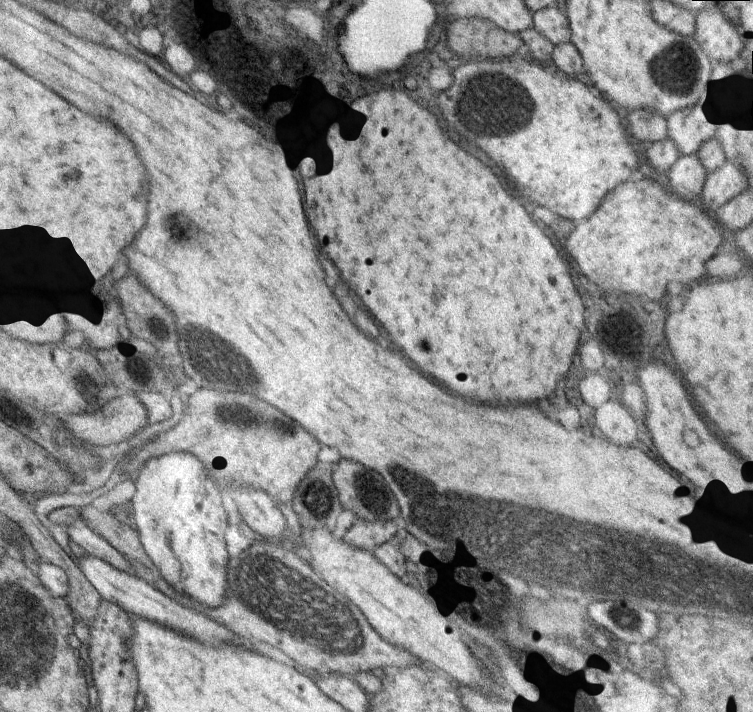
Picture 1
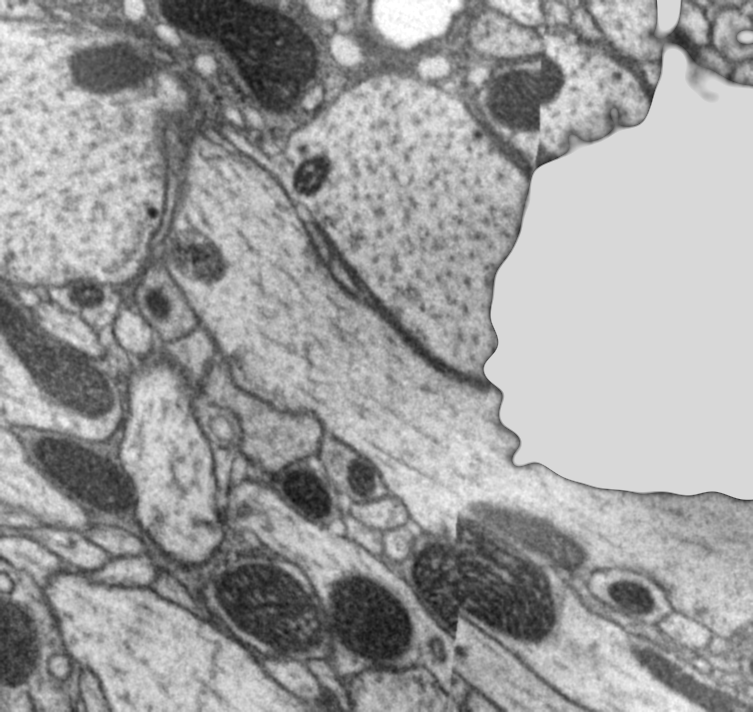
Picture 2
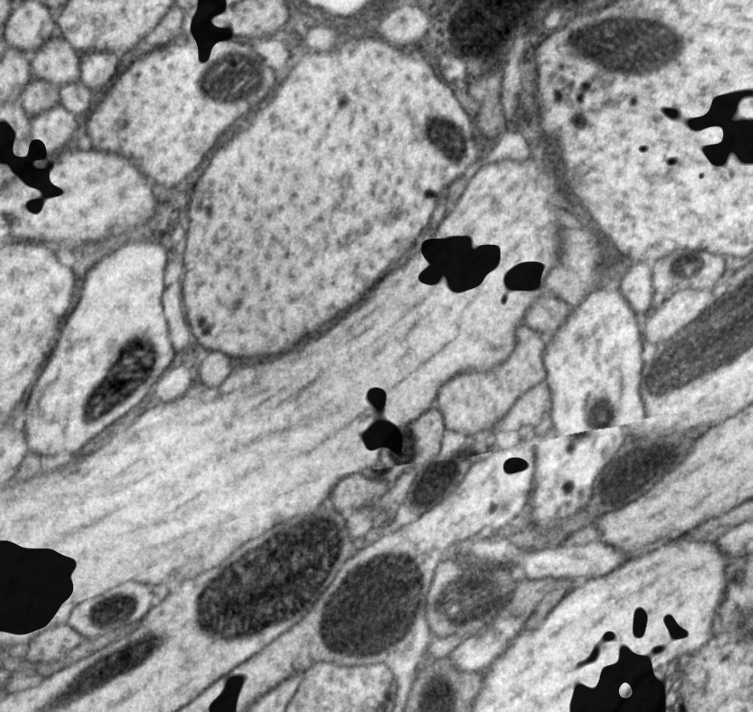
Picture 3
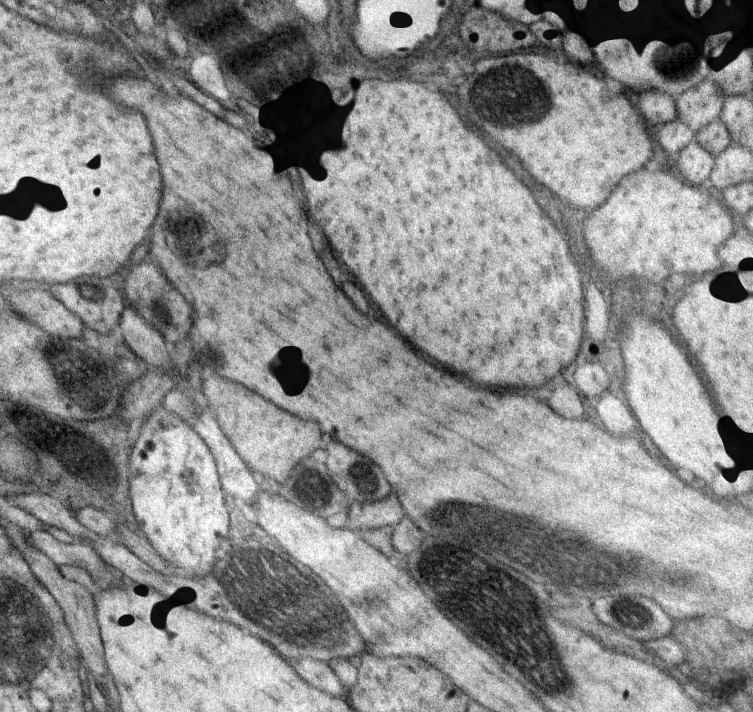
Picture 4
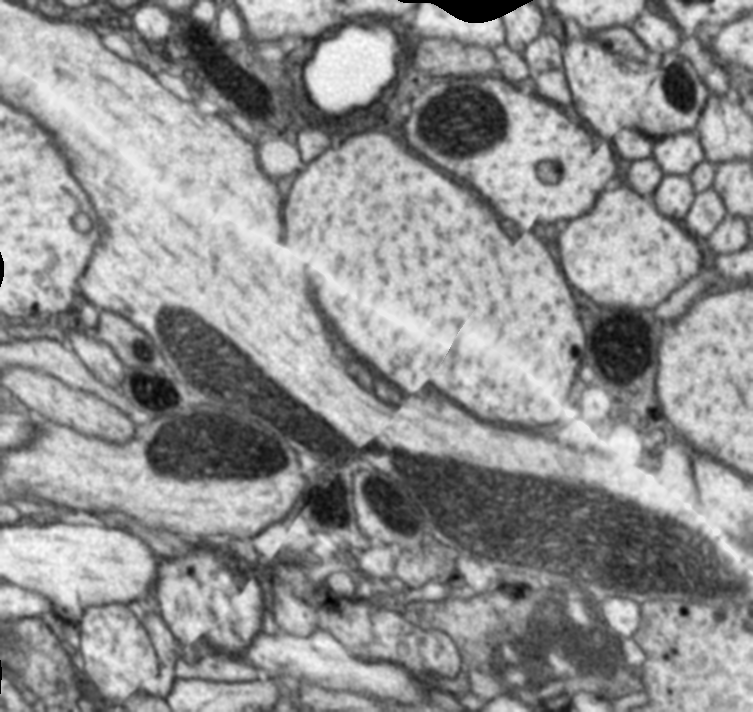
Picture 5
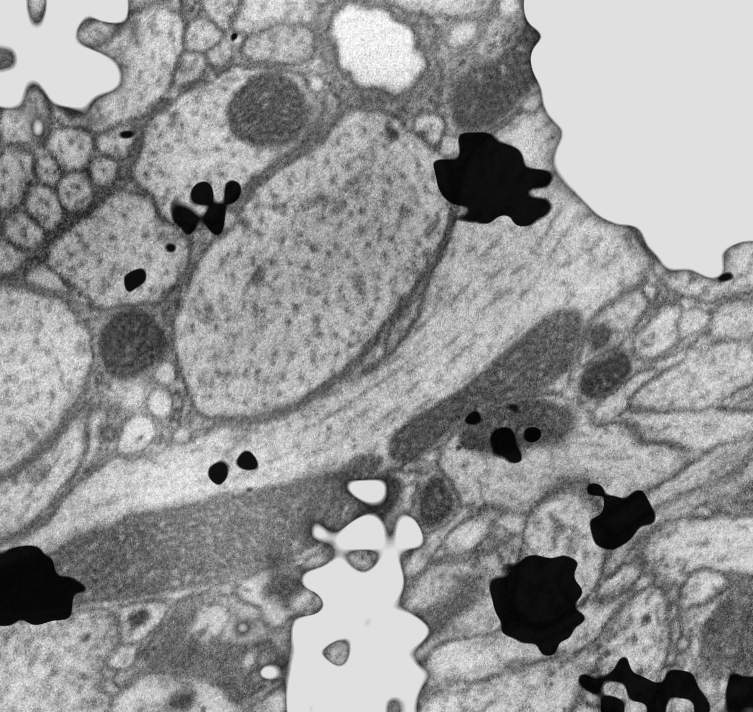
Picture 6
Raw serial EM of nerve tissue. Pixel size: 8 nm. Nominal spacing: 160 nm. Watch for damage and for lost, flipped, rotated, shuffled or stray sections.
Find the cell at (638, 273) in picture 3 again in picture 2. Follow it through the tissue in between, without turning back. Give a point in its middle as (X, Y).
(134, 333)

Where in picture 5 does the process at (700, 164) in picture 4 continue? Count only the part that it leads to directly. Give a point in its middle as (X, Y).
(674, 196)

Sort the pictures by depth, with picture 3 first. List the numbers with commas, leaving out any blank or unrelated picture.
3, 2, 4, 1, 6, 5

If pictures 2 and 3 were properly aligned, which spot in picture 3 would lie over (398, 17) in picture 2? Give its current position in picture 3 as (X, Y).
(364, 0)

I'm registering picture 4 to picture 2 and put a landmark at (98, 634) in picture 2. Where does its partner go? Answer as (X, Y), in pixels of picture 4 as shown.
(99, 621)

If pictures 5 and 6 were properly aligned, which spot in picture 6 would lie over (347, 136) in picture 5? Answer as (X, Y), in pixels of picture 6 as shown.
(394, 132)

